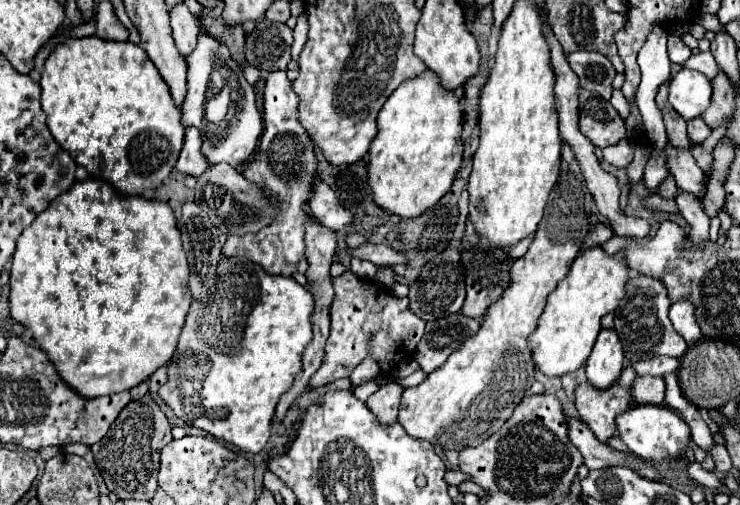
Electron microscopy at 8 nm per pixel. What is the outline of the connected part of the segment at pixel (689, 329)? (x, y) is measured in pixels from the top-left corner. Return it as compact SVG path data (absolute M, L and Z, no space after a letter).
M674 302L670 306L670 320L672 320L672 326L674 330L688 342L698 342L702 338L702 332L696 324L696 318L694 318L694 306L690 302Z

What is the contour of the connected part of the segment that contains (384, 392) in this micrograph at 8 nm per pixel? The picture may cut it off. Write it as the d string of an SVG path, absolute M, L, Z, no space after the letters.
M390 380L366 400L366 406L372 410L380 424L392 424L398 420L398 404L402 390L404 388L396 380Z

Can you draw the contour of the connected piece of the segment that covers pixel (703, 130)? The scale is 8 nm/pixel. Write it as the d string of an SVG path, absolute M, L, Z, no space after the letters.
M694 118L688 122L688 138L696 144L702 144L706 138L710 136L710 128L700 120L700 118Z

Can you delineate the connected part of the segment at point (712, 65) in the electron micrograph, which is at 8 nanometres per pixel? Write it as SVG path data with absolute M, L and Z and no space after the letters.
M700 52L696 56L690 56L686 66L692 68L692 70L702 72L710 80L716 76L716 72L720 72L720 68L718 68L718 64L716 64L716 60L714 60L714 56L710 52Z

